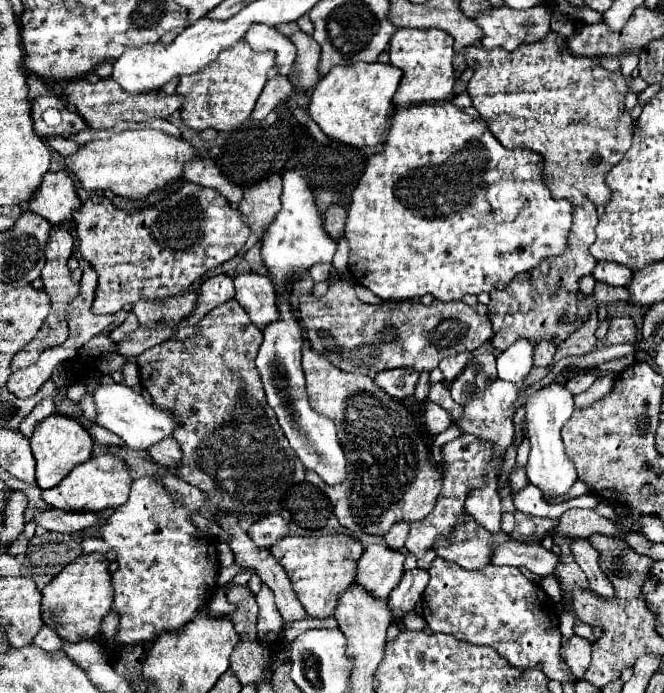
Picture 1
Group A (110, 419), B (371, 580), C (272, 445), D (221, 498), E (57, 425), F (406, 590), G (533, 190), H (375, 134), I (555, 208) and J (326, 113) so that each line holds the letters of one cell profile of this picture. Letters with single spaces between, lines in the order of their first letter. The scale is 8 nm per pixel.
A
B
C D
E
F
G I
H J

